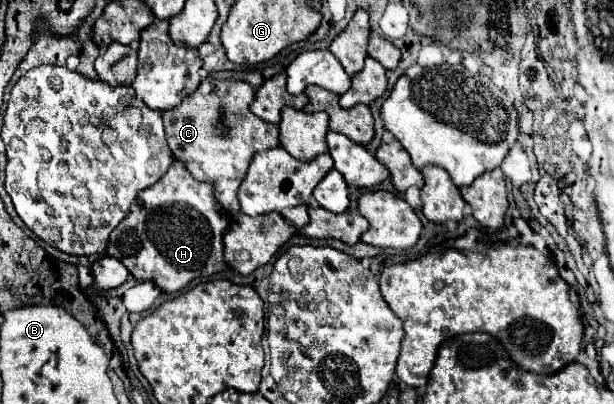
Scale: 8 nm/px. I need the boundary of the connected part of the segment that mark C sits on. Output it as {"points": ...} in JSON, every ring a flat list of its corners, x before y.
{"points":[[204,78,200,82,200,86,188,96,184,98,184,102,180,102,180,106,162,112,164,118,164,128,166,128,166,138,168,138,168,146,174,154,176,160,182,160,186,170,198,180,198,182,208,182,214,186,214,198,216,202,232,216,236,216,240,212,238,206,238,186,246,176,246,170,250,166,250,160,256,152,268,150,278,146,278,126,276,124,268,124,260,118,256,118,248,106,254,100,254,88,248,82,240,82,240,80,216,80,216,78]]}

